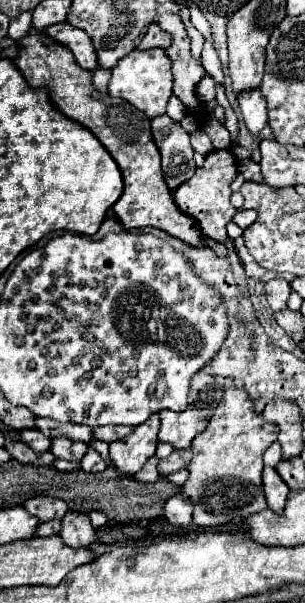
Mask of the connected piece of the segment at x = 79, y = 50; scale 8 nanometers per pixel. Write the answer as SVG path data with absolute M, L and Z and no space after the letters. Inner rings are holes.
M57 23L57 25L51 25L45 29L45 33L49 37L55 37L57 43L69 47L75 55L75 61L87 69L87 71L93 71L99 67L97 63L97 53L95 53L95 47L91 43L91 39L87 37L87 33L83 29L77 29L69 23Z

